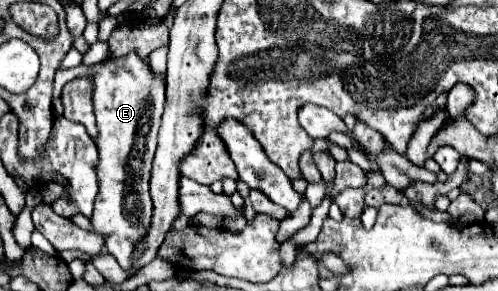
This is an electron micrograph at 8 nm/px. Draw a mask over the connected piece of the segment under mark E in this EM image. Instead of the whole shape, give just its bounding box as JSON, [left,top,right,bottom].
[54,53,166,271]

